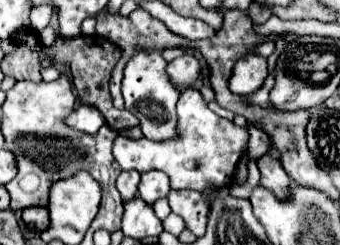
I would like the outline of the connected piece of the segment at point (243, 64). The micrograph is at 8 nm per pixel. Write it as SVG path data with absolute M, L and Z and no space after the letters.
M246 55L234 63L228 87L236 95L250 95L262 87L266 77L268 77L266 57Z

